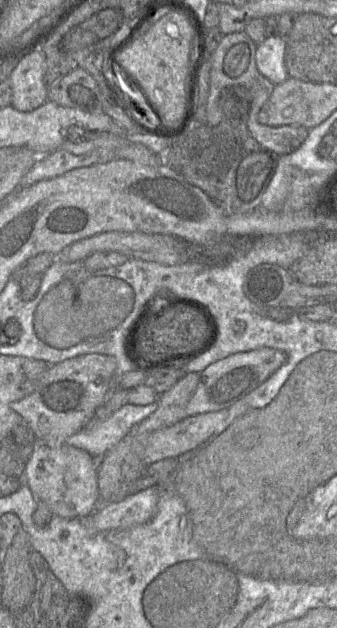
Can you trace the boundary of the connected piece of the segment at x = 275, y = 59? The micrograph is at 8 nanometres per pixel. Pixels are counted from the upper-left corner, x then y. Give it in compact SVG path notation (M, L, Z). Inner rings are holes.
M267 37L256 49L256 66L258 71L277 85L289 78L285 66L286 40L282 37Z

